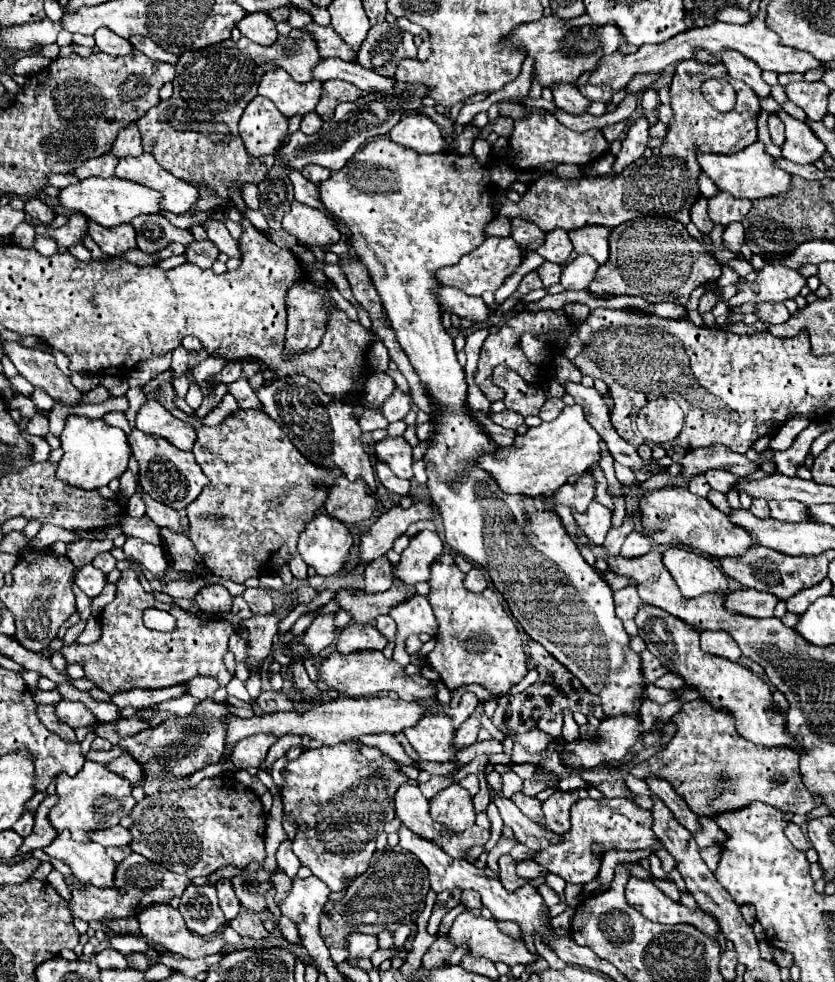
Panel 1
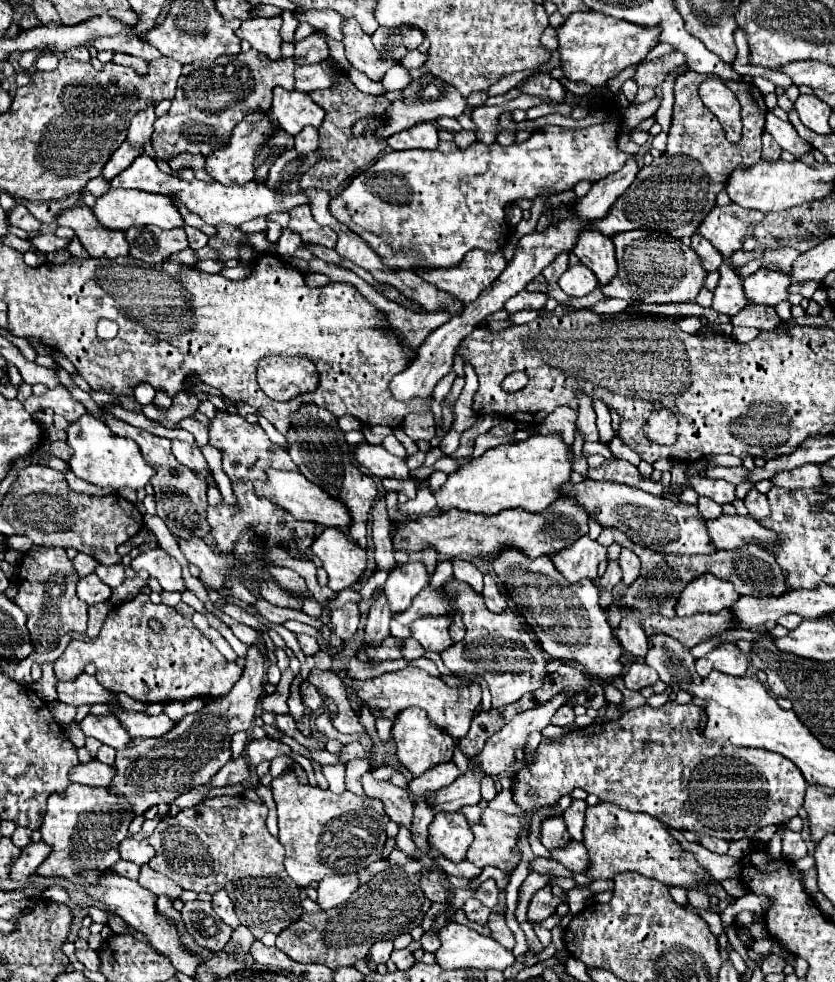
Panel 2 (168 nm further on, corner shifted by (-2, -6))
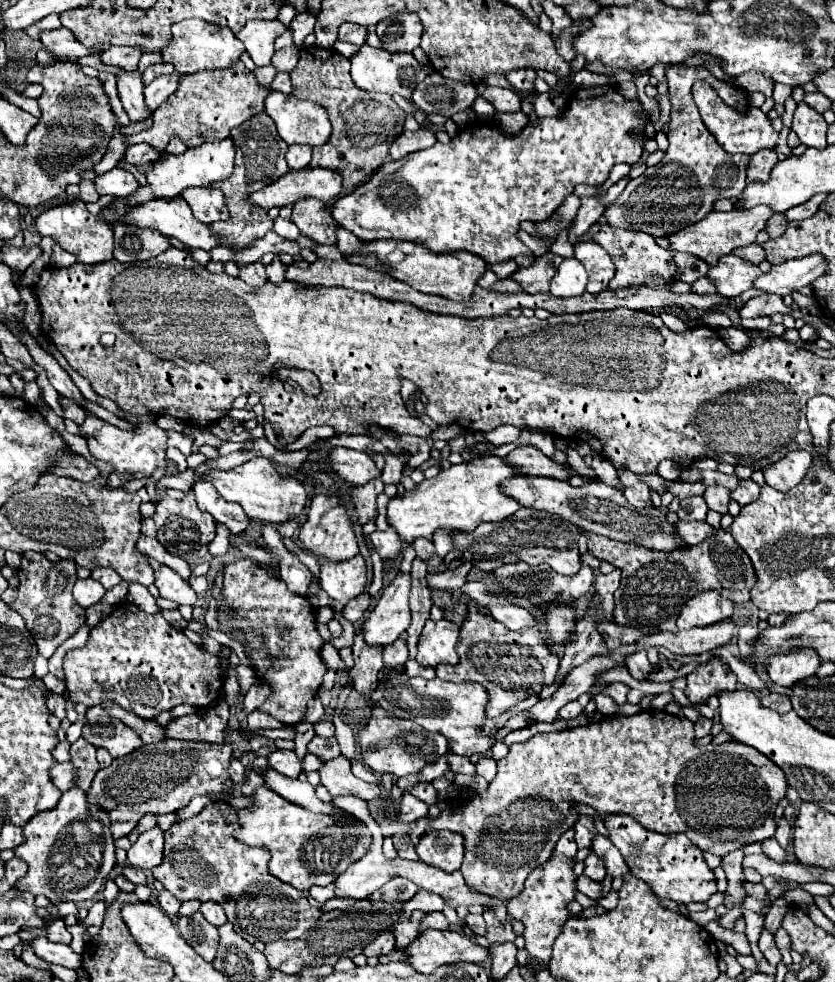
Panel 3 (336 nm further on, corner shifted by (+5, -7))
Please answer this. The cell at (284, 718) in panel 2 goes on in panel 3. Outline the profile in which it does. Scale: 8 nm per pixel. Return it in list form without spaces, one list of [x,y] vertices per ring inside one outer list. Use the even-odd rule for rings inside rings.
[[[314,737],[308,743],[308,753],[316,755],[316,757],[322,757],[322,759],[332,759],[332,757],[340,755],[340,747],[338,747],[338,743],[336,743],[334,737],[330,737],[330,739]]]

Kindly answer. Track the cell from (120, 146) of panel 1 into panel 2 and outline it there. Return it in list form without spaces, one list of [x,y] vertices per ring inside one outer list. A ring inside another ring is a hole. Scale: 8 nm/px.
[[[147,106],[141,114],[137,114],[131,120],[131,126],[127,130],[127,144],[133,148],[145,148],[145,144],[151,140],[153,134],[153,120],[155,120],[155,112],[153,106]]]

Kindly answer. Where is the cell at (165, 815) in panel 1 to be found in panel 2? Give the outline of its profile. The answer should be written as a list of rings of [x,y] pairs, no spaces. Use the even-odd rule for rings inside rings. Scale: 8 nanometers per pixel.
[[[243,794],[207,798],[193,808],[159,820],[153,834],[145,838],[149,846],[155,848],[149,866],[181,884],[183,890],[211,894],[221,888],[227,890],[241,924],[247,926],[255,938],[261,938],[265,932],[279,934],[301,916],[301,890],[293,884],[291,896],[291,878],[283,868],[285,850],[265,828],[265,818],[267,806]],[[253,890],[263,892],[263,898],[251,898]]]

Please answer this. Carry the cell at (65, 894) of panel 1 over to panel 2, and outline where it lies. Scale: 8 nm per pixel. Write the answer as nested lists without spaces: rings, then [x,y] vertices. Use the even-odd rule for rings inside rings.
[[[54,886],[44,891],[42,896],[46,900],[68,904],[70,901],[67,891],[60,886]]]

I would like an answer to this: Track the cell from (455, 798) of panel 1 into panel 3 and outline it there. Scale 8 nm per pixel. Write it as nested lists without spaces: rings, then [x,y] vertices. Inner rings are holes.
[[[450,830],[424,835],[416,845],[420,861],[446,873],[458,871],[464,859],[464,839]]]

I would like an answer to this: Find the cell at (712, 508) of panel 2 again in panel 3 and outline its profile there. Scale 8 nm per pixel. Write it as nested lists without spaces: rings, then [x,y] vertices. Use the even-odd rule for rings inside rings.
[[[690,497],[680,501],[680,509],[678,509],[678,517],[682,521],[704,521],[706,519],[706,501],[704,497]]]

